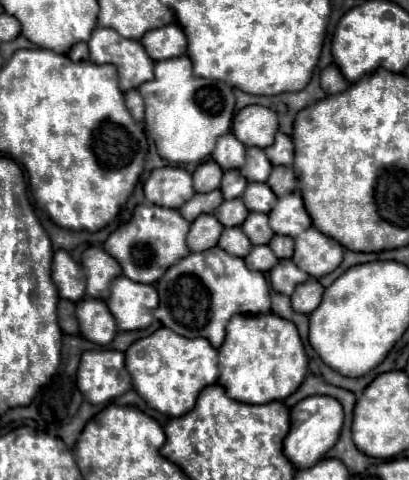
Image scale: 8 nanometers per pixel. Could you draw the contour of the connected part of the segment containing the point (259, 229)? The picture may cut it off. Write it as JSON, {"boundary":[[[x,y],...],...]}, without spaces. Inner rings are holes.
{"boundary":[[[251,212],[249,218],[243,222],[241,226],[247,234],[247,238],[251,240],[253,246],[259,246],[259,244],[267,244],[271,238],[273,238],[273,230],[269,226],[269,220],[267,220],[267,214],[257,214],[257,212]]]}

